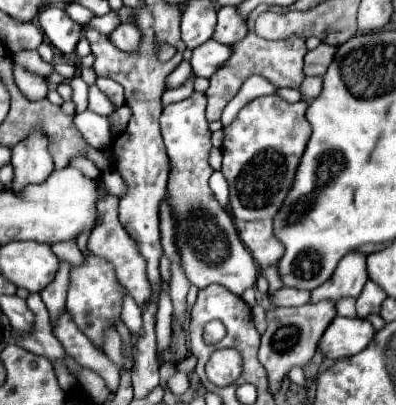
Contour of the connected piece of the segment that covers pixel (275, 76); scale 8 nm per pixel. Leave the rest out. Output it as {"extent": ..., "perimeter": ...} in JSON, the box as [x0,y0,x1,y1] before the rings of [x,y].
{"extent":[205,25,307,121],"perimeter":[[[249,25],[249,33],[243,41],[233,45],[233,55],[227,61],[227,65],[219,67],[217,73],[209,79],[211,85],[205,91],[207,95],[207,121],[217,121],[221,117],[221,111],[225,109],[225,105],[237,95],[239,87],[245,83],[247,77],[251,75],[263,75],[265,79],[269,79],[275,87],[299,87],[303,81],[303,57],[307,53],[305,47],[305,39],[303,37],[289,37],[289,39],[281,39],[281,41],[269,41],[263,39],[255,33],[255,27]]]}

